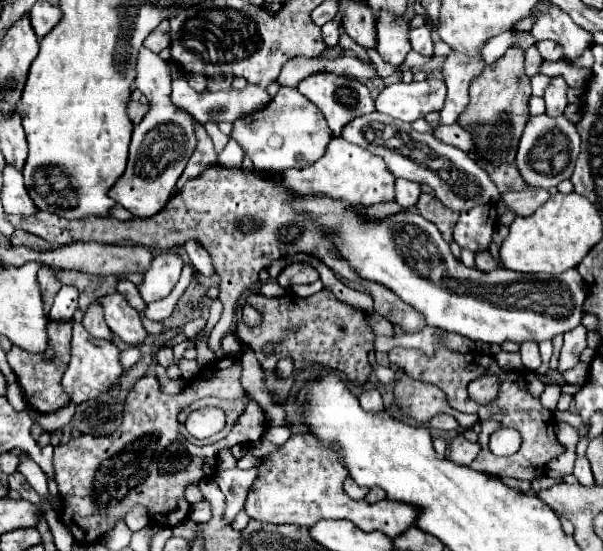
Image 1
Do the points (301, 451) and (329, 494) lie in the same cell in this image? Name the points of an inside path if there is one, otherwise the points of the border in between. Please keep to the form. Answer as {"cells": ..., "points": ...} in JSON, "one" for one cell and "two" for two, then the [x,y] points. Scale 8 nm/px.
{"cells":"one","points":[[327,464],[331,491]]}

